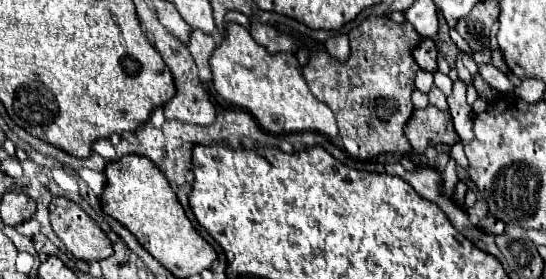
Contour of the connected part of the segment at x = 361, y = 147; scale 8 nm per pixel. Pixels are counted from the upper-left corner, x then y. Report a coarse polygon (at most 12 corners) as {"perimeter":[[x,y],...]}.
{"perimeter":[[369,16],[303,68],[353,158],[409,156],[409,22]]}

